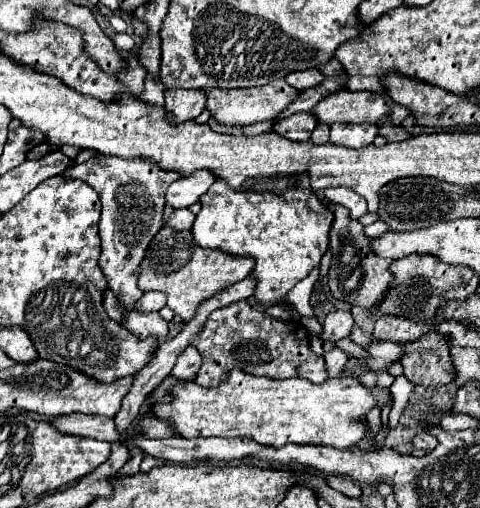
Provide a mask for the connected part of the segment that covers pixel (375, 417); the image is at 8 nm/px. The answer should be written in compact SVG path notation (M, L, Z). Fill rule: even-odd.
M373 406L369 412L367 412L367 422L369 422L369 432L371 434L377 434L381 430L381 408L379 406Z

